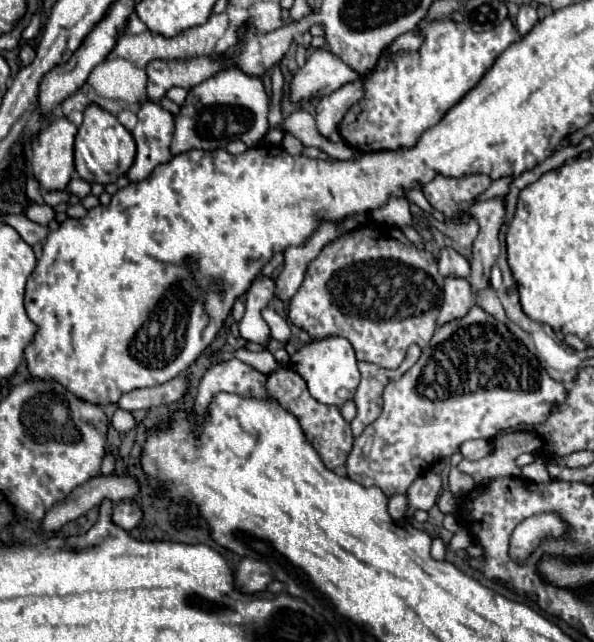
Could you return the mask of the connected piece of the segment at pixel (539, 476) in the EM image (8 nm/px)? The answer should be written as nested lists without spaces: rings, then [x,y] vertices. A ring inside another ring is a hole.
[[[535,454],[535,462],[531,462],[529,466],[523,466],[521,472],[523,472],[523,478],[533,480],[533,482],[549,482],[551,480],[551,476],[547,472],[547,460],[537,454]]]

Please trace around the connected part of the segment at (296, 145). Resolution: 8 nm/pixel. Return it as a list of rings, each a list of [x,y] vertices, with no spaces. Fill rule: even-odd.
[[[285,134],[285,136],[283,136],[281,146],[283,146],[289,154],[301,154],[301,148],[303,148],[303,144],[301,144],[295,136],[291,136],[291,134]]]

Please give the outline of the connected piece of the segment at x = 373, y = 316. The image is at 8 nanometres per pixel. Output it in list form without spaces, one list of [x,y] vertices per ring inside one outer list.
[[[361,226],[355,228],[353,232],[349,232],[349,234],[341,236],[341,238],[337,238],[337,240],[329,242],[329,244],[321,250],[321,254],[319,254],[315,260],[309,262],[307,272],[305,272],[305,280],[303,280],[301,288],[297,290],[297,294],[291,298],[291,304],[289,304],[289,320],[291,320],[295,326],[307,330],[311,338],[333,336],[333,334],[345,336],[345,338],[353,344],[355,354],[357,354],[357,360],[373,362],[373,364],[379,364],[379,366],[383,366],[383,368],[397,368],[397,366],[401,364],[401,360],[403,360],[407,348],[409,348],[411,344],[419,344],[421,348],[429,344],[429,340],[431,340],[431,336],[433,336],[433,332],[435,332],[435,328],[437,328],[435,318],[437,318],[437,314],[439,314],[441,300],[443,300],[443,280],[445,280],[445,278],[443,278],[443,276],[439,274],[439,270],[437,270],[437,258],[435,258],[431,252],[427,252],[427,250],[421,250],[421,252],[419,252],[415,246],[405,246],[405,244],[401,244],[399,240],[392,238],[388,232],[379,228],[374,229]]]

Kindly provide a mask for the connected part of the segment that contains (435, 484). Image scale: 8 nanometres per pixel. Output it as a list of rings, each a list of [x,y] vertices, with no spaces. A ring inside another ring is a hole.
[[[435,472],[419,476],[407,490],[409,514],[415,514],[417,510],[429,510],[435,504],[437,494],[439,494],[439,476]]]

